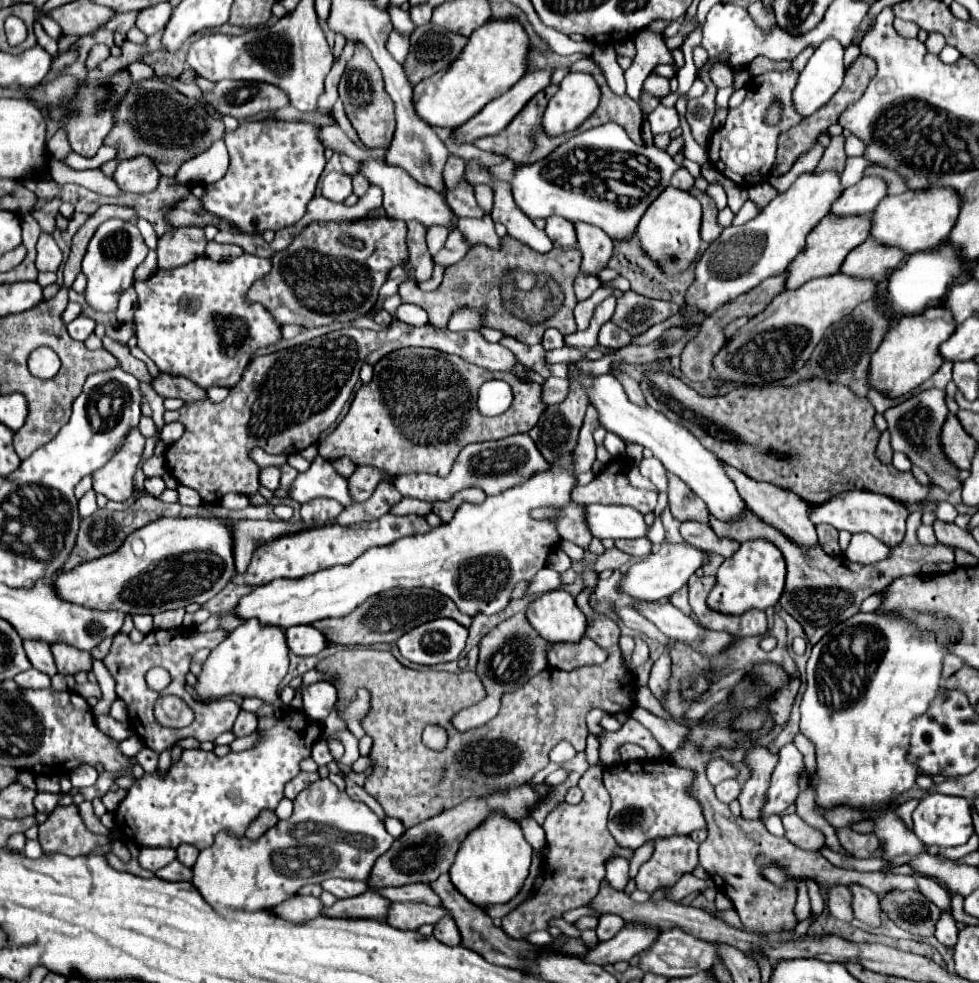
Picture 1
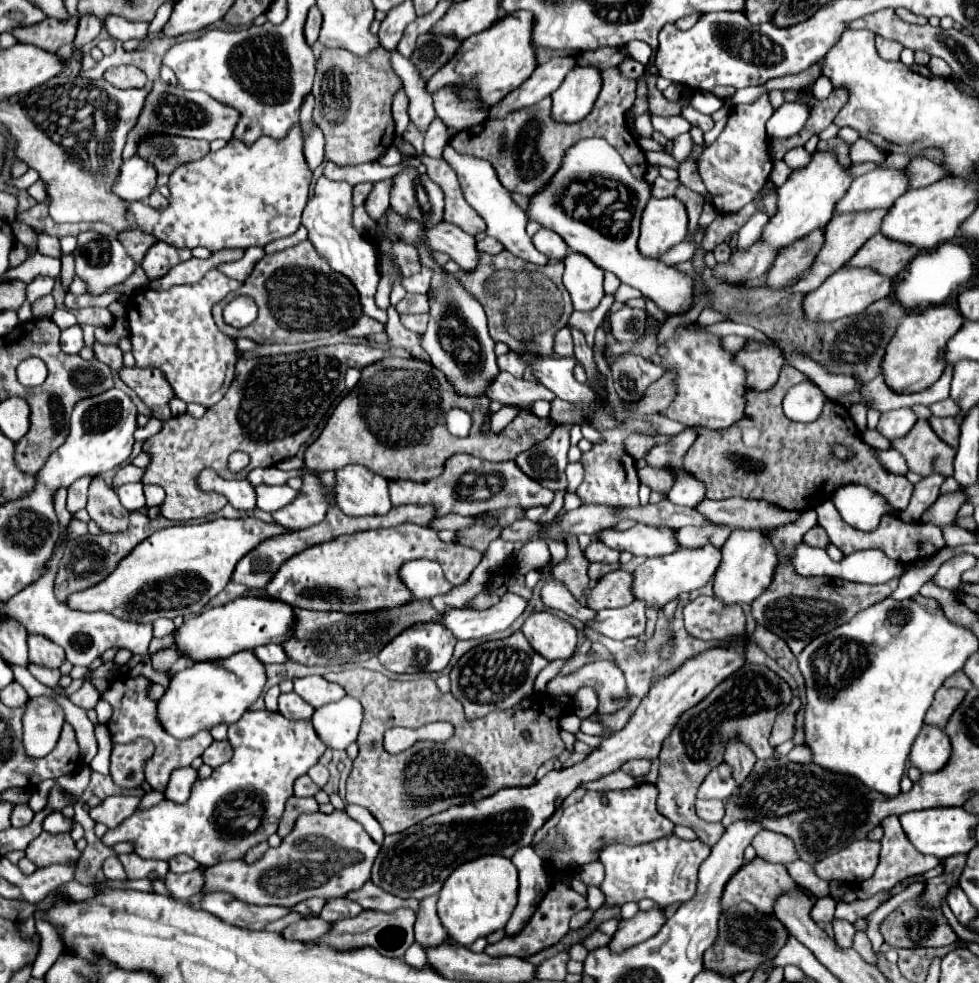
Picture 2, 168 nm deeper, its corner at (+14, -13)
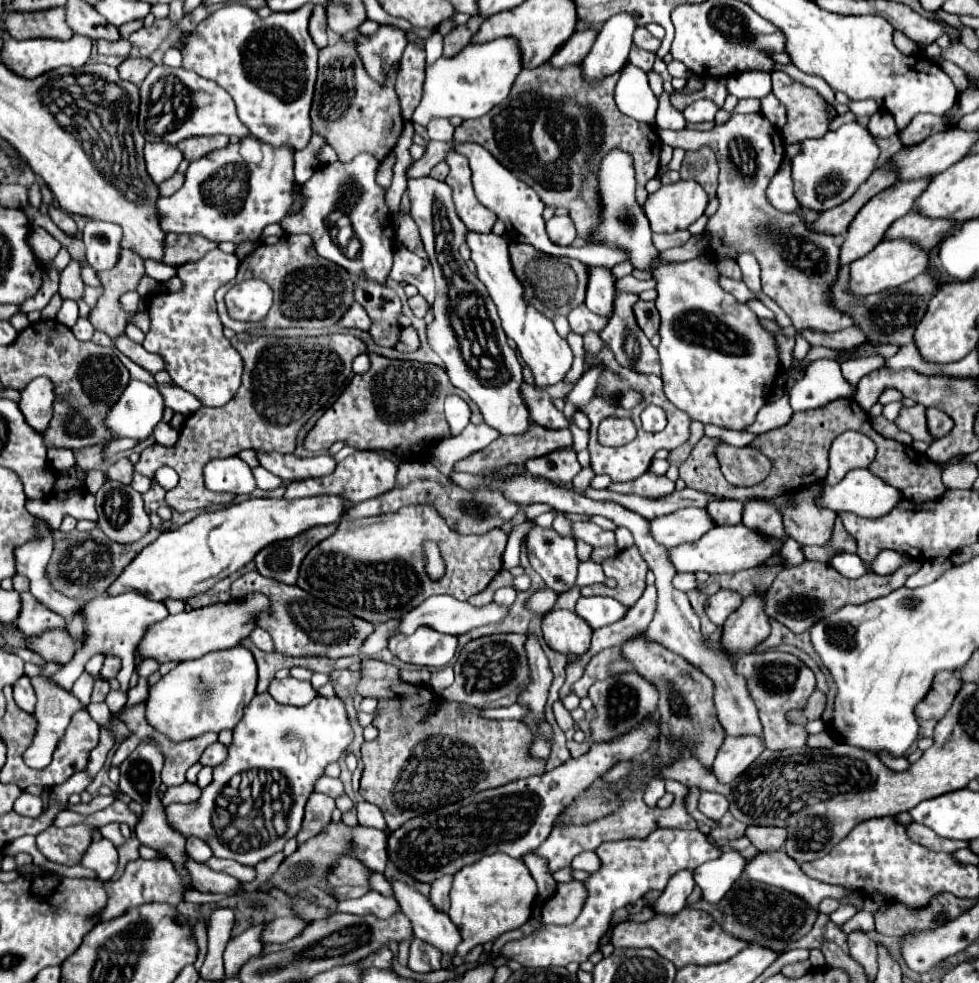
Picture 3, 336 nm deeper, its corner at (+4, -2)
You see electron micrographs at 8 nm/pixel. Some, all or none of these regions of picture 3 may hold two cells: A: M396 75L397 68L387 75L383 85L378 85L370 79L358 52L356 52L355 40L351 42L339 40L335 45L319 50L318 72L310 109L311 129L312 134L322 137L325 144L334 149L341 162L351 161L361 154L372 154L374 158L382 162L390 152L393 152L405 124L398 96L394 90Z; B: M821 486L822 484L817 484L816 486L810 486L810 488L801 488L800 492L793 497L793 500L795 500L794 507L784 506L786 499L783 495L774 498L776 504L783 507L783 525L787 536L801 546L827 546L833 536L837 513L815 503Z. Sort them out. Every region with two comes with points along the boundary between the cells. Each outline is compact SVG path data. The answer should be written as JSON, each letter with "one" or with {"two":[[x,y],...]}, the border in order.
{"A":"one","B":"one"}

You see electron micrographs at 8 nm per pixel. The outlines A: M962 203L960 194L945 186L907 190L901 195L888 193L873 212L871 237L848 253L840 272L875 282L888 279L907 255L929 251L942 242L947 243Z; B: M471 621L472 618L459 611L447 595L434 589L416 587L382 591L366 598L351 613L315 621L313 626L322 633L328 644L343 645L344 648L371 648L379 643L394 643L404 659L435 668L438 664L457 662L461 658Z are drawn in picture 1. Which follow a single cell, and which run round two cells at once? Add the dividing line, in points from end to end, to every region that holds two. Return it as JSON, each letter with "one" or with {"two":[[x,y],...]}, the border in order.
{"A":{"two":[[871,236],[881,243],[896,245],[907,254]]},"B":{"two":[[468,628],[450,617],[433,618],[414,626],[394,643]]}}

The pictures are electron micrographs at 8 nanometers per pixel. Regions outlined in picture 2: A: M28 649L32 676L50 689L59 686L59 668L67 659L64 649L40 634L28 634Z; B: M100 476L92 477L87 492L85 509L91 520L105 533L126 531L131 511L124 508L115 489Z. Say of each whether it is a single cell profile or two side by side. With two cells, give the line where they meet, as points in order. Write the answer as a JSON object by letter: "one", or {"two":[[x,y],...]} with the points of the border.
{"A":{"two":[[30,663],[44,665],[58,669]]},"B":"one"}

